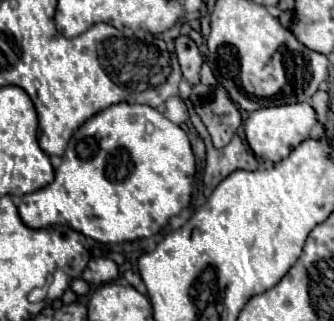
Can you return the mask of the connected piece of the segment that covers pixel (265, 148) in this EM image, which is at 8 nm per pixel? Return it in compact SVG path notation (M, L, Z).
M297 102L297 104L283 104L283 106L271 106L271 108L261 108L249 114L245 120L245 138L255 152L255 156L271 162L279 162L289 156L291 150L295 150L311 132L315 126L317 116L315 110L307 102Z

